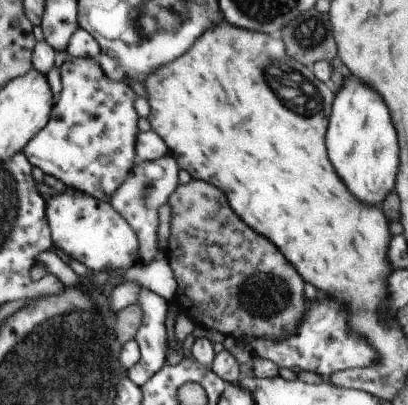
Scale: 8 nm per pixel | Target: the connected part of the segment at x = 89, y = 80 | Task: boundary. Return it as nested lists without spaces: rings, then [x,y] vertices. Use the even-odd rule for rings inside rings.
[[[69,56],[60,67],[60,74],[62,92],[50,122],[22,151],[33,165],[43,170],[45,174],[62,180],[66,187],[72,187],[93,196],[96,200],[109,203],[119,186],[130,178],[136,160],[136,136],[139,134],[138,114],[134,110],[134,102],[138,96],[128,86],[128,82],[112,82],[96,58]],[[102,154],[108,154],[112,162],[104,166],[100,162]]]

